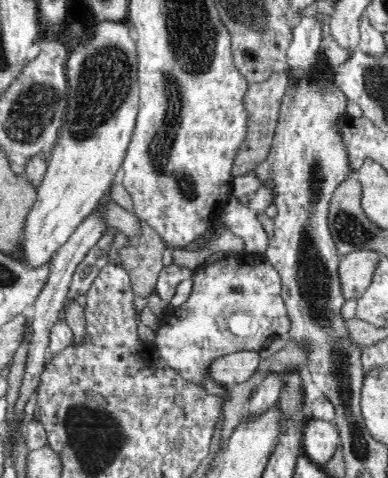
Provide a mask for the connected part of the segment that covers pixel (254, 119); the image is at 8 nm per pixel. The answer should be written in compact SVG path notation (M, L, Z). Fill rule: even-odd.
M274 72L270 78L264 82L255 82L248 84L248 92L246 92L245 106L248 111L246 118L246 138L240 144L240 150L234 158L234 166L232 166L232 178L234 176L246 176L248 172L253 172L257 164L264 162L270 154L275 128L279 117L280 106L287 87L286 72Z

